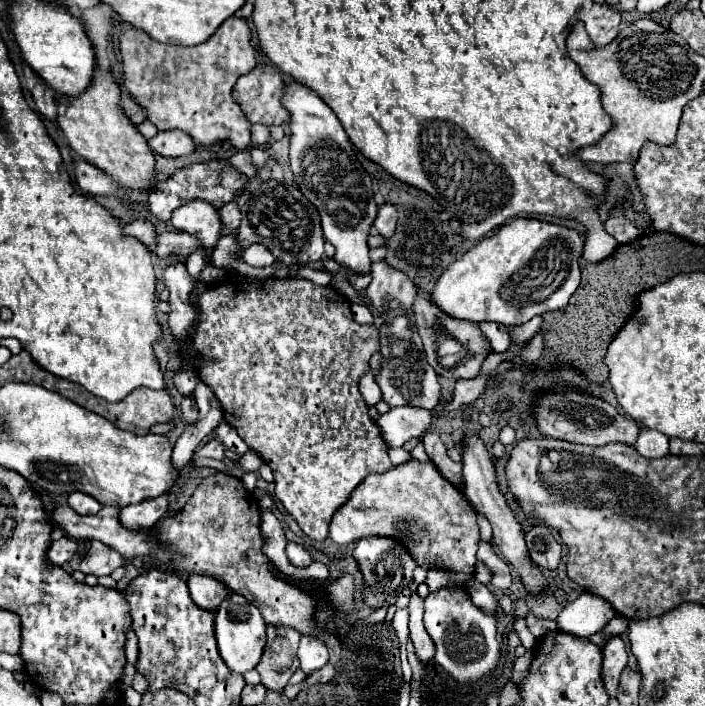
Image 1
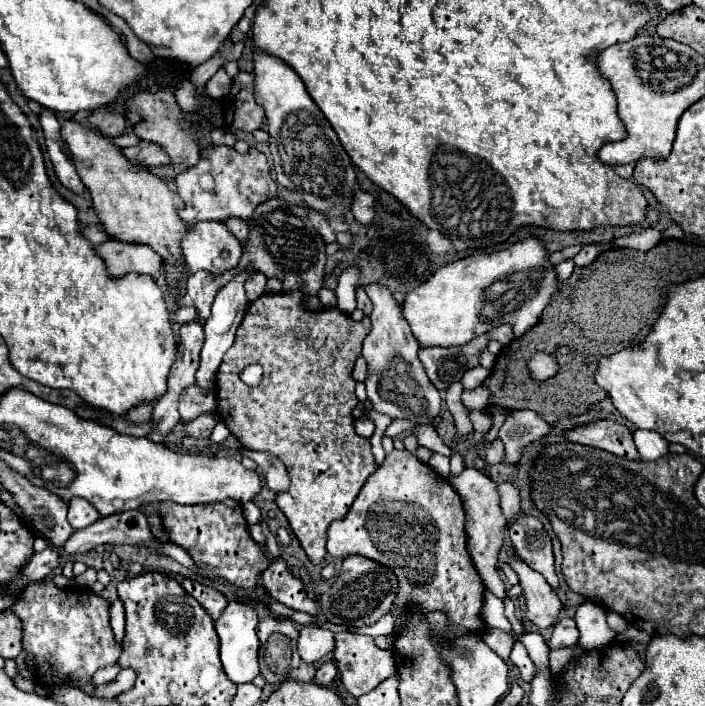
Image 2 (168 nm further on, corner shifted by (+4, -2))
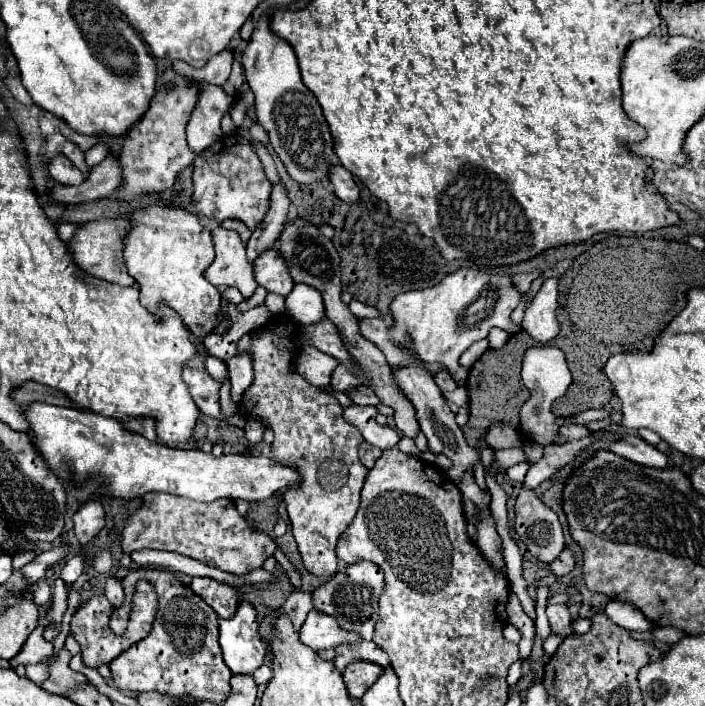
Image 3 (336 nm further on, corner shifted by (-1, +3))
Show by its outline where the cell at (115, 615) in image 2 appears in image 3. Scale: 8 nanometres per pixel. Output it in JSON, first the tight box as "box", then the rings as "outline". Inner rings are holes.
{"box":[105,578,123,608],"outline":[[[109,578],[109,580],[105,582],[105,596],[107,596],[107,600],[109,600],[115,608],[121,606],[121,602],[123,602],[123,586],[121,586],[121,582],[119,582],[117,578]]]}

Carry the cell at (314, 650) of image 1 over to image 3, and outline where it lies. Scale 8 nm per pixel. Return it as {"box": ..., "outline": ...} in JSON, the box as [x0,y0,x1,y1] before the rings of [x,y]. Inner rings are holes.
{"box":[299,610,362,652],"outline":[[[311,610],[305,624],[299,630],[301,640],[315,652],[335,648],[339,644],[361,642],[362,638],[355,632],[346,631],[337,624],[337,620],[325,612]]]}

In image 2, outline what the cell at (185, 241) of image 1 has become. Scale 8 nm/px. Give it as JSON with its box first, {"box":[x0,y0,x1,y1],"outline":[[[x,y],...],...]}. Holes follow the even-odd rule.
{"box":[96,241,162,275],"outline":[[[106,241],[96,245],[100,257],[106,257],[110,275],[124,275],[130,271],[154,275],[162,269],[162,257],[144,243],[124,243],[124,241]]]}

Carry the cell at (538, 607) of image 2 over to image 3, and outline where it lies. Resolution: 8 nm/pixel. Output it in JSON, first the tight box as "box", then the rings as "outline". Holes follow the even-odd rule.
{"box":[547,604,573,638],"outline":[[[559,604],[559,606],[547,606],[547,618],[549,618],[549,626],[551,626],[551,634],[557,634],[561,638],[567,638],[573,634],[573,626],[571,626],[571,616],[567,606]]]}

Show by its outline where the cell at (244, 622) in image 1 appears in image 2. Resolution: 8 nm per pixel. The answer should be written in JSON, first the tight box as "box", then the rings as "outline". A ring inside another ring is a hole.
{"box":[214,601,260,683],"outline":[[[230,601],[224,613],[214,621],[216,633],[220,637],[220,659],[222,659],[226,675],[234,683],[250,683],[258,675],[260,641],[256,637],[256,625],[258,625],[256,611],[250,605],[240,601]]]}

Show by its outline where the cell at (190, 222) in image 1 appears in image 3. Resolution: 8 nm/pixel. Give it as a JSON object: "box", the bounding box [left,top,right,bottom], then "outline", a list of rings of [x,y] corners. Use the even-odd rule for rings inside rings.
{"box":[205,228,257,300],"outline":[[[217,228],[213,232],[215,244],[215,260],[207,268],[205,278],[213,286],[235,286],[243,294],[243,300],[251,298],[257,290],[257,282],[253,278],[251,262],[247,262],[245,244],[239,234],[233,230]]]}

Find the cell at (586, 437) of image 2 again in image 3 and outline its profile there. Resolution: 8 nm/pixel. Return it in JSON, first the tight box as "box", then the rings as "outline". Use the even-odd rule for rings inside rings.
{"box":[611,436,669,468],"outline":[[[625,436],[625,440],[611,442],[611,452],[619,454],[635,464],[649,466],[649,468],[667,468],[669,466],[667,454],[659,452],[655,446],[647,444],[645,440],[637,438],[637,436]]]}

